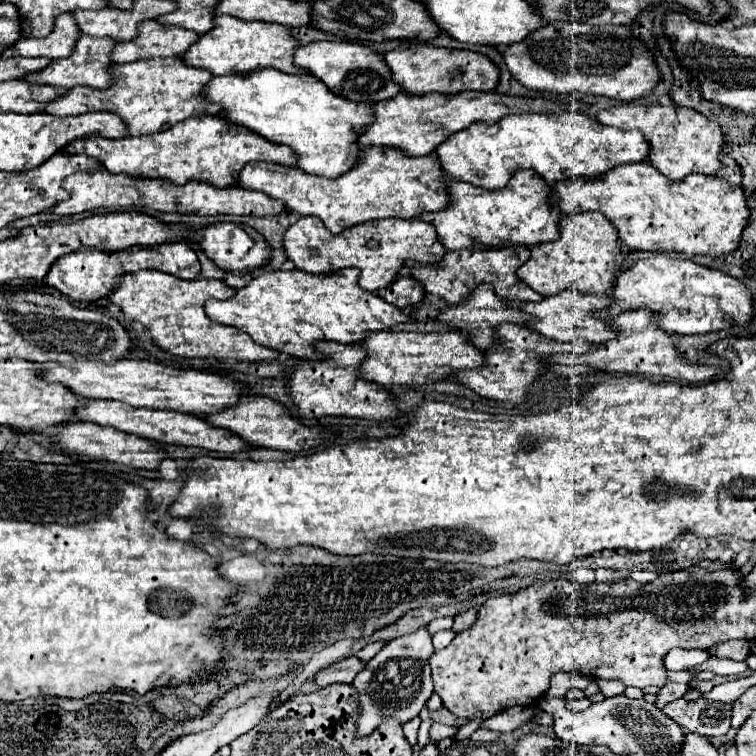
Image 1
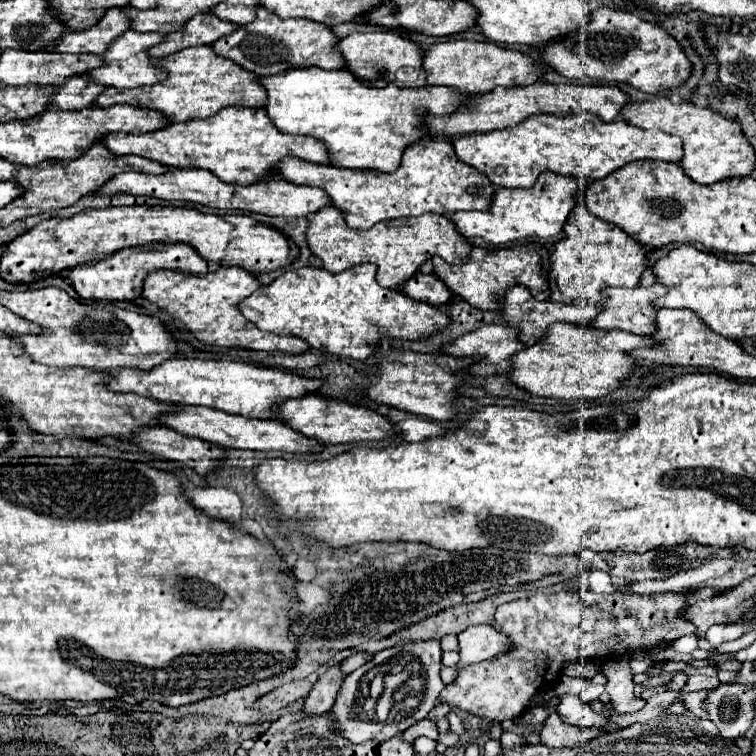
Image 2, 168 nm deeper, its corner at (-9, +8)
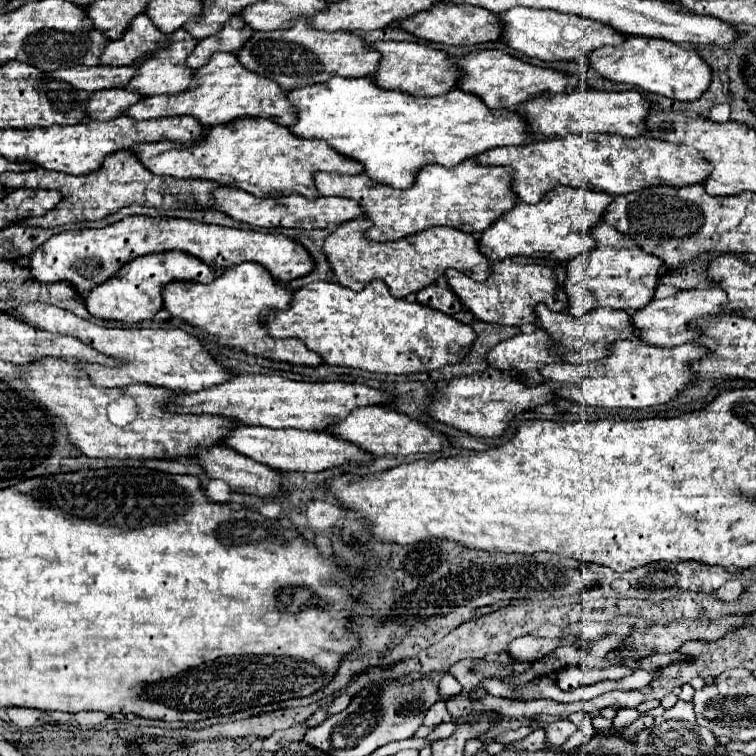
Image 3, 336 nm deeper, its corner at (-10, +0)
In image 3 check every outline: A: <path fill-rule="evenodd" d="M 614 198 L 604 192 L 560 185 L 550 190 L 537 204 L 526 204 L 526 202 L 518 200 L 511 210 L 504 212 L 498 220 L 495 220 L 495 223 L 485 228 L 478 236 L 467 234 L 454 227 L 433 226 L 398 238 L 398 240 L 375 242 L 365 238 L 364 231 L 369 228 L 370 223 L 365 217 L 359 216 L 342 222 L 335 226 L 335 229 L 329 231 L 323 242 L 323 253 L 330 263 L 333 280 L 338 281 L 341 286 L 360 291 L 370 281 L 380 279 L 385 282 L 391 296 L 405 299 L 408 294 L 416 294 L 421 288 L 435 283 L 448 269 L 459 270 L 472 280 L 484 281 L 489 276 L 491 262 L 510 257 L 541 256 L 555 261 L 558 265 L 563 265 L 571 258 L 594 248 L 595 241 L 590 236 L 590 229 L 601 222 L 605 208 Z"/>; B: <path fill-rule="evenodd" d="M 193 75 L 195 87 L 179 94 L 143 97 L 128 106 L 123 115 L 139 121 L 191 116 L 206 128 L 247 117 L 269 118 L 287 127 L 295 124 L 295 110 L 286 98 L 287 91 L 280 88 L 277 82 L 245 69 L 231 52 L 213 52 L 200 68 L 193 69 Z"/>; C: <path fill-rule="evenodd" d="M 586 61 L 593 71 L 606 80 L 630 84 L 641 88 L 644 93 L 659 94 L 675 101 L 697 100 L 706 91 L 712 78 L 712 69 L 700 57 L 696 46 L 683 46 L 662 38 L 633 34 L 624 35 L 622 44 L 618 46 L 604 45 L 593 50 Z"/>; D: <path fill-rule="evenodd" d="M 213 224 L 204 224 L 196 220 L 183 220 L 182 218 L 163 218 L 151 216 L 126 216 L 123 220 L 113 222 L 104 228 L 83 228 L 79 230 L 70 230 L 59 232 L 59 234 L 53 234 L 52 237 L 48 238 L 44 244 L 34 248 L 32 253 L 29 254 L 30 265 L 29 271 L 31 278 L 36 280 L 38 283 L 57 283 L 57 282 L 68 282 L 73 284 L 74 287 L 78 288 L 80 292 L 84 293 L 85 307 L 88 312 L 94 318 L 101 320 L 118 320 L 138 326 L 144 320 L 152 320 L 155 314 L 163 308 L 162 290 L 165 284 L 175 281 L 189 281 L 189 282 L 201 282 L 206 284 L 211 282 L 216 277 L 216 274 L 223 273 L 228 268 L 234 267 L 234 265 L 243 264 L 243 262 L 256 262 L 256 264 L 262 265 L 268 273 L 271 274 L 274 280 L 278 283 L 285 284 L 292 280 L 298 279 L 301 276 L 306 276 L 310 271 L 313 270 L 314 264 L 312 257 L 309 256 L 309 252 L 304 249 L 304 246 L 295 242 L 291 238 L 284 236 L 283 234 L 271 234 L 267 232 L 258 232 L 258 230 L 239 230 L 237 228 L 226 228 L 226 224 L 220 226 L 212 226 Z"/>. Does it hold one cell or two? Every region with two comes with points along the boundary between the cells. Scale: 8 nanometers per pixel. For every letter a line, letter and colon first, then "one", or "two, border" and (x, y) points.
A: two, border (478, 236), (476, 239), (478, 248), (491, 261)
B: one
C: one
D: two, border (216, 273), (201, 259), (173, 249), (130, 259), (108, 279), (84, 294)

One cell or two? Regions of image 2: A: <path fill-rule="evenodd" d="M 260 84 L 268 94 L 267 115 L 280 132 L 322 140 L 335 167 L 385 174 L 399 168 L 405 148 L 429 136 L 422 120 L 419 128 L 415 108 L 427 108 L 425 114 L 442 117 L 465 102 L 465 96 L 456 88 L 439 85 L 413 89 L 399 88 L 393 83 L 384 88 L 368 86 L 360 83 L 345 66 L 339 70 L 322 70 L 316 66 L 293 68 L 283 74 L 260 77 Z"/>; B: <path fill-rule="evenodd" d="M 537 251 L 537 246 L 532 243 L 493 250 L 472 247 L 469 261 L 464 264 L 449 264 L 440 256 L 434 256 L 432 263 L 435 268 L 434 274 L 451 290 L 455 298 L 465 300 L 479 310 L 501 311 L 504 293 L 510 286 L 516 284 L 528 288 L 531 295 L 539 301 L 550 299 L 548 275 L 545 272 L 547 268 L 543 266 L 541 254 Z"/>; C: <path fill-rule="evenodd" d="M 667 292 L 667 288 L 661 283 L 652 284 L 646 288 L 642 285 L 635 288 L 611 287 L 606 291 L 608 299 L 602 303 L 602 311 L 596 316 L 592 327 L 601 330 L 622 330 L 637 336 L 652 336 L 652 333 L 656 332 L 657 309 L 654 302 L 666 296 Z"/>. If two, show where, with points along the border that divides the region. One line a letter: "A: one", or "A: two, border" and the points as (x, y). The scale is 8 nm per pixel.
A: one
B: one
C: one

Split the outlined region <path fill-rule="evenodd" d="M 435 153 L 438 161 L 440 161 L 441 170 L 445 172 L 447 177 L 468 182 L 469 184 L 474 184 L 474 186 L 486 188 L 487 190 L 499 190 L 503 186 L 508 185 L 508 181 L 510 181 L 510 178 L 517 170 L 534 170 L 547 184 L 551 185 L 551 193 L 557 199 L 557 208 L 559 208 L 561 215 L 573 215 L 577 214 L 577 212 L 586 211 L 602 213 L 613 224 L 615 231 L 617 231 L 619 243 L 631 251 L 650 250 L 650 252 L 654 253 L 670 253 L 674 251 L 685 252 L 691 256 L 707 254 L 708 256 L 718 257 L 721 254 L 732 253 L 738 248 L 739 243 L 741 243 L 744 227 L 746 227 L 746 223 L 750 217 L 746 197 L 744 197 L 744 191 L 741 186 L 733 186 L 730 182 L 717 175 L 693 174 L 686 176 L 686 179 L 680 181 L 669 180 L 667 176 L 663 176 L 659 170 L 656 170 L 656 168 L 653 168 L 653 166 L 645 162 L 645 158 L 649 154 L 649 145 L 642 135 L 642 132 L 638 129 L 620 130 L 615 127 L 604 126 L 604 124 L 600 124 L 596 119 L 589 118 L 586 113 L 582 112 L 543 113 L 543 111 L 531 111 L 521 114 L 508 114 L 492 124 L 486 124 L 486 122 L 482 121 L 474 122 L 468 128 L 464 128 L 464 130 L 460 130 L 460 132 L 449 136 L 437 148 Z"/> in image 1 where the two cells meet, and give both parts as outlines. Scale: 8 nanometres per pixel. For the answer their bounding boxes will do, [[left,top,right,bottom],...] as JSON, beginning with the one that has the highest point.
[[435,111,649,190],[551,162,750,257]]

